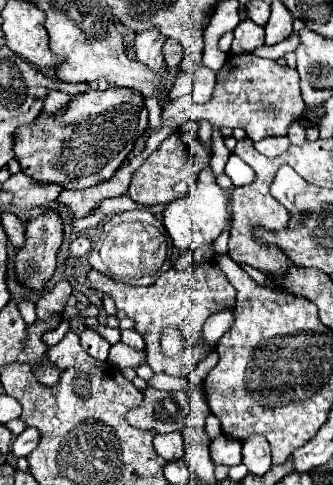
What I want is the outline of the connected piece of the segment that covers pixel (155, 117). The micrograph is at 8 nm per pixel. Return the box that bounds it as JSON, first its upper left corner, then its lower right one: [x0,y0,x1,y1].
[145,98,163,130]

